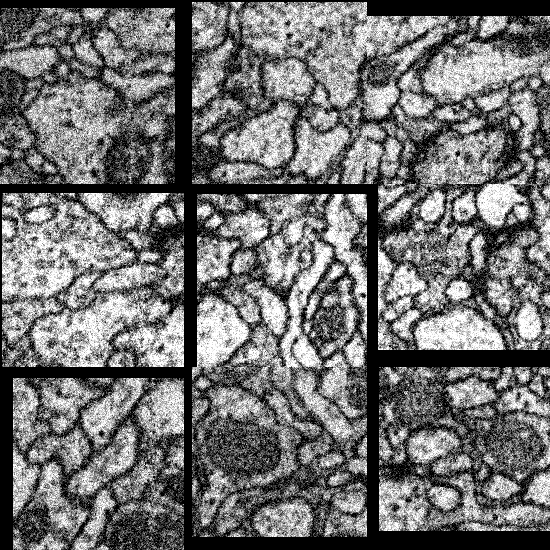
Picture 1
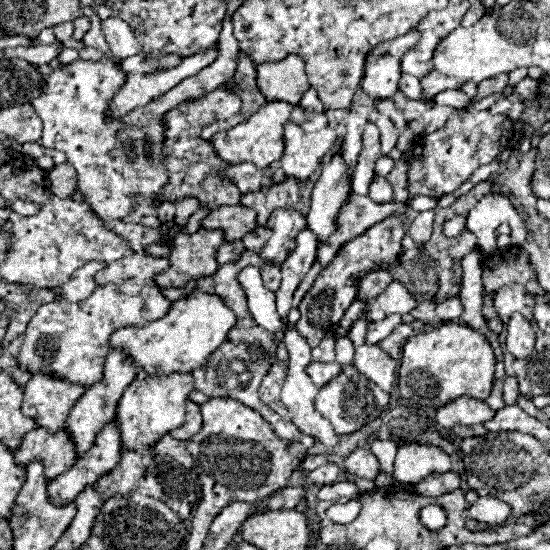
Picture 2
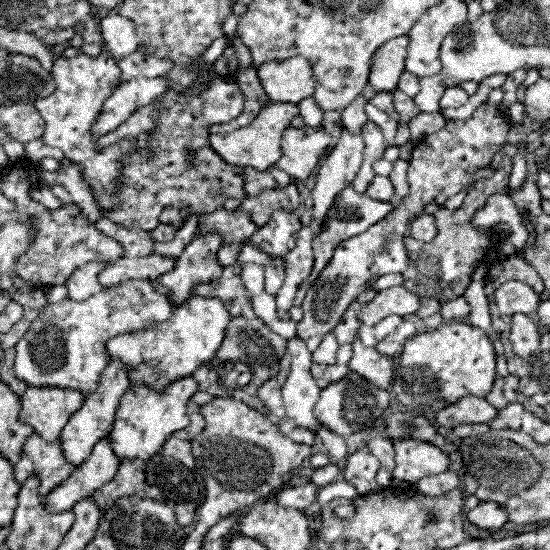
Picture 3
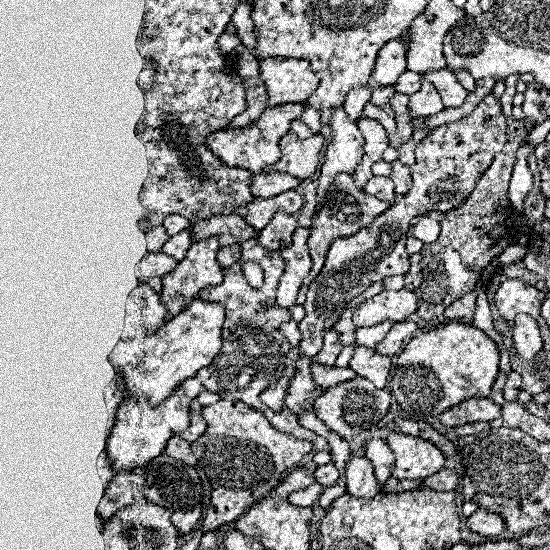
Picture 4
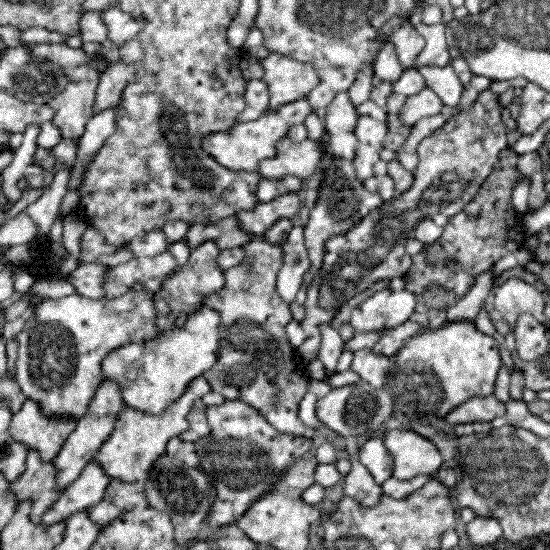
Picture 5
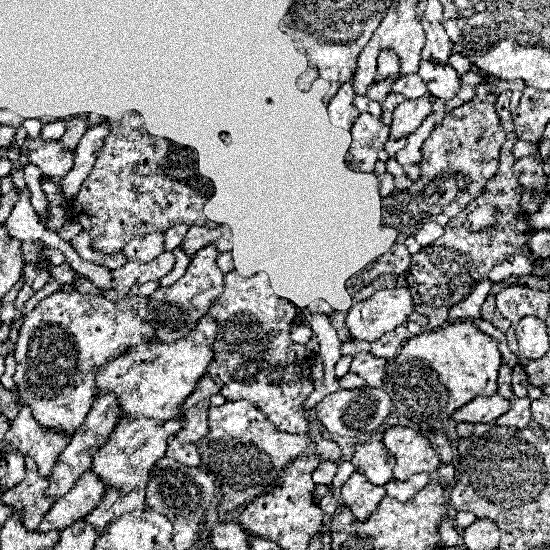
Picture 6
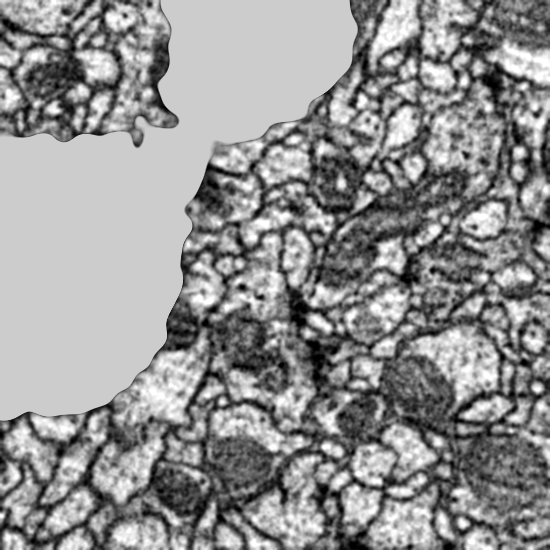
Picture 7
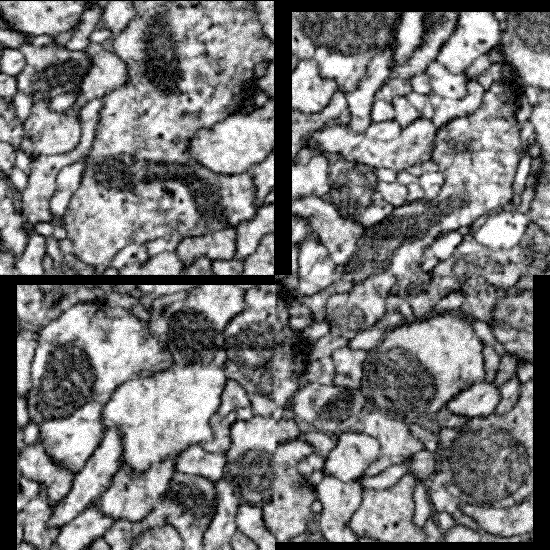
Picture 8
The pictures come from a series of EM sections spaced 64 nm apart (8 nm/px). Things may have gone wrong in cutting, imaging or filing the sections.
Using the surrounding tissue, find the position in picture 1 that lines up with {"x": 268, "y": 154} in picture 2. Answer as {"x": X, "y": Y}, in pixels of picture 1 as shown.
{"x": 276, "y": 155}

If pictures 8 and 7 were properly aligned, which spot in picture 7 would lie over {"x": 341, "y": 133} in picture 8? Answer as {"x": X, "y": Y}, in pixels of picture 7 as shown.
{"x": 324, "y": 122}

